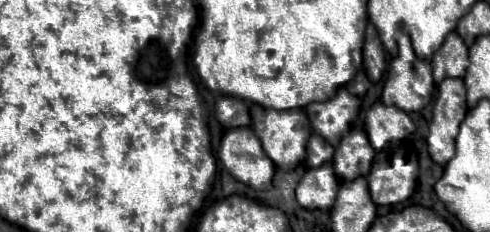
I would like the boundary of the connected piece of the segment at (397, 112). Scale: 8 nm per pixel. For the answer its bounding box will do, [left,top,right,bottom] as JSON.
[365,103,415,150]

